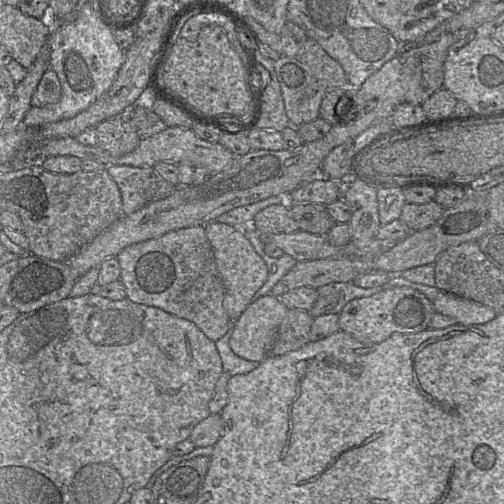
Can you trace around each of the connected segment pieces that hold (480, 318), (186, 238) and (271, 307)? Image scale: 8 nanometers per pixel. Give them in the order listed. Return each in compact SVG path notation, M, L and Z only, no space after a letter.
M442 291L433 301L433 306L435 312L454 318L460 325L485 324L497 316L487 306Z
M205 225L174 230L132 244L116 257L121 269L119 280L125 286L126 298L191 321L213 342L226 334L230 318L223 306L225 288L206 236Z
M266 295L247 306L237 319L229 346L239 357L260 363L270 355L288 308L279 297Z

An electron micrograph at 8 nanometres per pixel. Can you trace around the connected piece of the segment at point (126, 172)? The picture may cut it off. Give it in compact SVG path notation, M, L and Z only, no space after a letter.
M110 164L105 169L119 187L123 215L135 212L149 202L168 197L178 186L164 180L150 166Z

